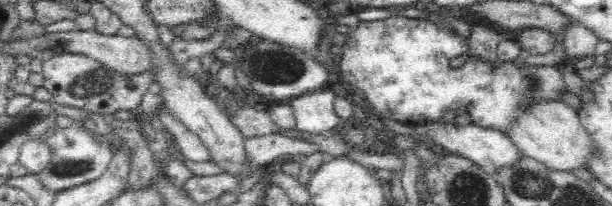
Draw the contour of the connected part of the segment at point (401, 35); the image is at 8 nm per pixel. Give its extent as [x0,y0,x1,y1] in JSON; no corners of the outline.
[340,16,568,135]

